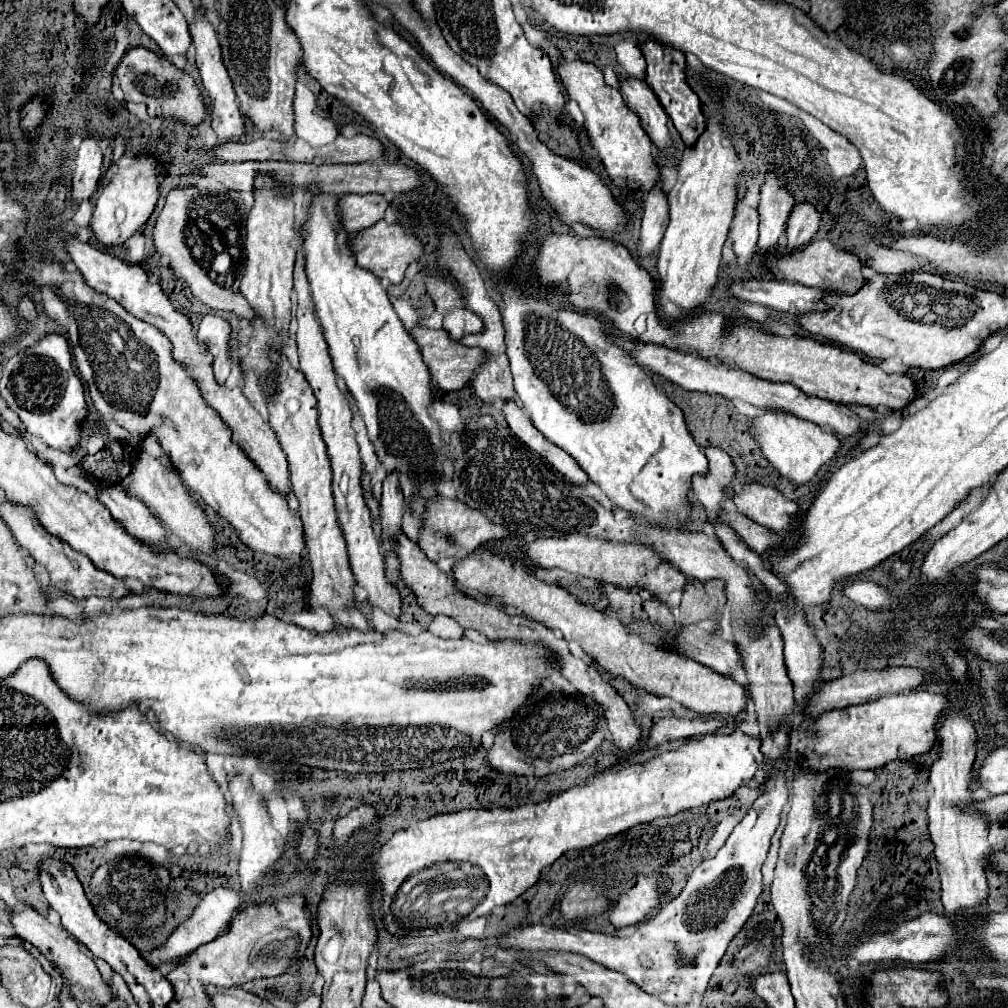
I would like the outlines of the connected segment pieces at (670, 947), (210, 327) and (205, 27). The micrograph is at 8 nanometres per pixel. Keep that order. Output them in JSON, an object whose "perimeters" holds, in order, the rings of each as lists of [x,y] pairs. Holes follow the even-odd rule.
{"perimeters":[[[[786,773],[770,775],[766,787],[768,789],[754,801],[748,815],[734,827],[724,847],[692,873],[684,891],[672,903],[664,905],[656,919],[640,923],[634,935],[608,937],[570,925],[528,925],[500,937],[498,943],[506,949],[518,949],[526,953],[544,949],[580,953],[592,961],[606,965],[608,969],[628,975],[632,983],[658,997],[666,1005],[688,1005],[694,993],[704,995],[704,991],[708,989],[708,979],[718,967],[730,939],[748,921],[756,899],[762,893],[760,867],[766,861],[770,839],[780,823],[780,813],[788,799]],[[676,945],[684,949],[682,953],[694,957],[692,963],[686,963],[686,959],[682,959],[678,965],[678,961],[674,961],[672,955]]],[[[214,313],[202,317],[198,327],[198,341],[208,343],[208,349],[214,355],[214,375],[220,383],[224,383],[230,375],[230,339],[232,327],[224,317]]],[[[196,7],[196,25],[190,27],[190,35],[196,47],[196,63],[200,69],[200,77],[202,77],[202,85],[208,91],[210,99],[212,99],[212,107],[210,107],[210,119],[212,119],[212,129],[214,133],[220,137],[220,141],[230,141],[236,137],[242,137],[246,133],[244,127],[244,117],[236,105],[236,93],[234,93],[234,85],[232,79],[222,63],[222,49],[216,37],[216,31],[212,29],[210,21],[206,19],[206,15],[200,13],[200,7]]]]}

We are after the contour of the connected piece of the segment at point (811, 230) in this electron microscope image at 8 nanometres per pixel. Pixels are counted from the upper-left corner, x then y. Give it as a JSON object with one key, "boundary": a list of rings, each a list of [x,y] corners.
{"boundary":[[[798,203],[788,221],[786,221],[786,235],[788,235],[788,249],[800,249],[812,241],[818,231],[820,213],[810,203]]]}

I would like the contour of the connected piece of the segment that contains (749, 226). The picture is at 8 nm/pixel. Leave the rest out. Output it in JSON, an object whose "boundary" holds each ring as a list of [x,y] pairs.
{"boundary":[[[738,205],[728,237],[734,241],[734,251],[738,255],[740,267],[746,267],[758,243],[758,211],[748,205]]]}

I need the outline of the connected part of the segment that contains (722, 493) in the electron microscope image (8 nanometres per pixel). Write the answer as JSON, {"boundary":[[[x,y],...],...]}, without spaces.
{"boundary":[[[712,445],[704,449],[704,455],[708,457],[708,473],[692,477],[692,491],[708,511],[708,517],[714,519],[724,509],[722,501],[732,497],[734,465],[726,451]]]}

